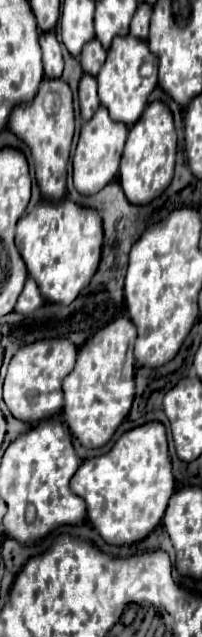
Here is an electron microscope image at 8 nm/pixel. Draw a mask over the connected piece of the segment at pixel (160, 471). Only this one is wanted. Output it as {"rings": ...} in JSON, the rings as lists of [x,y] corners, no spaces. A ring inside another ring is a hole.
{"rings":[[[150,421],[126,431],[108,453],[82,461],[70,481],[70,489],[86,501],[88,519],[106,543],[130,545],[144,539],[162,521],[168,499],[174,493],[164,425]]]}

